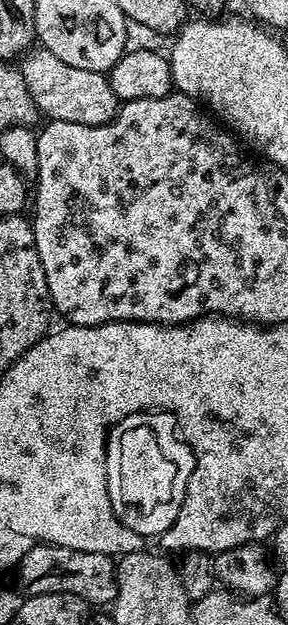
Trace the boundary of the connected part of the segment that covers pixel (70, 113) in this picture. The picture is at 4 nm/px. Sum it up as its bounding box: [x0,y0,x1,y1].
[21,51,121,125]

